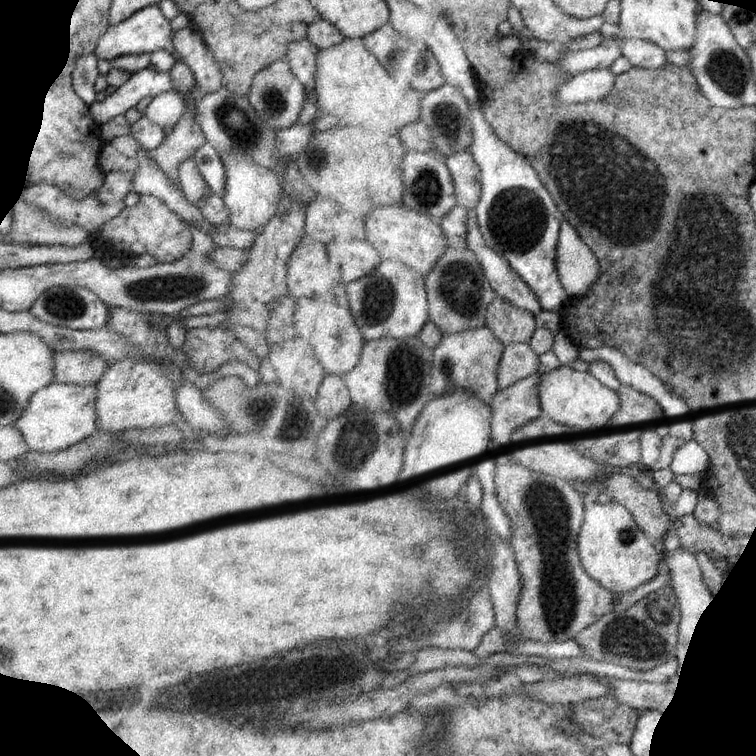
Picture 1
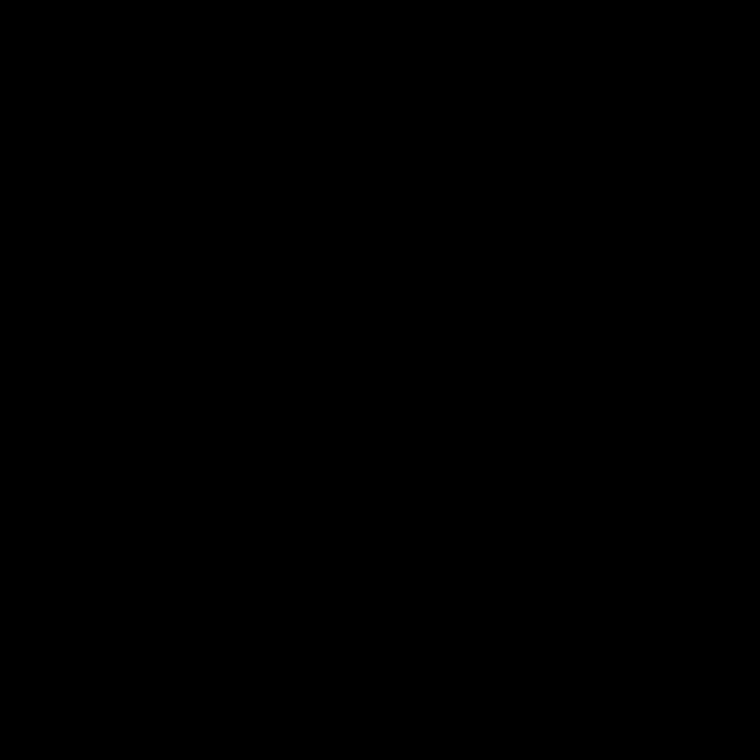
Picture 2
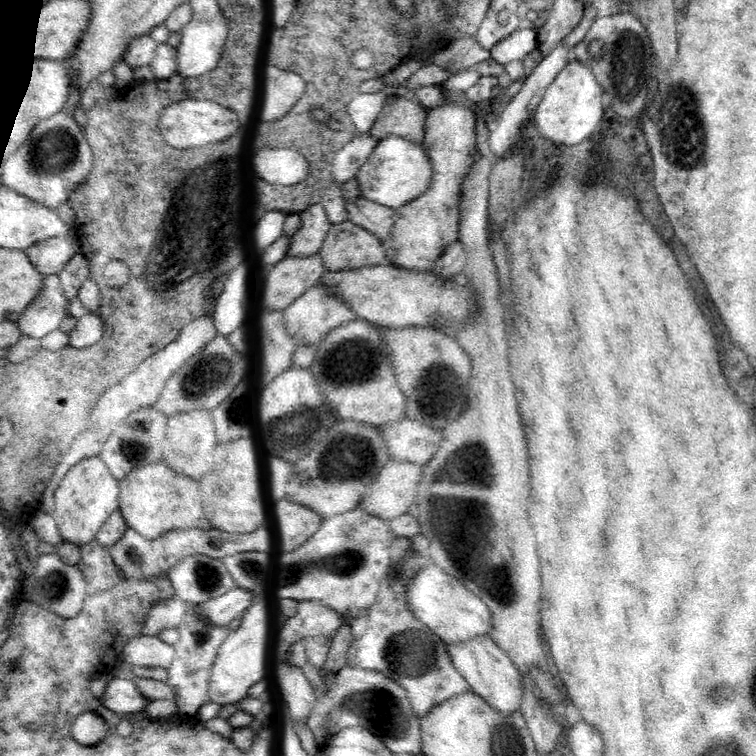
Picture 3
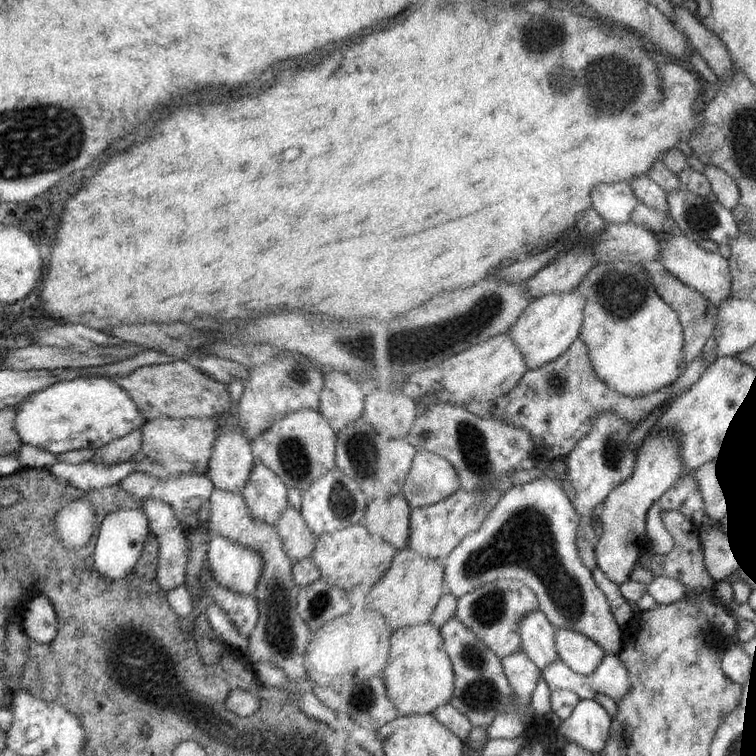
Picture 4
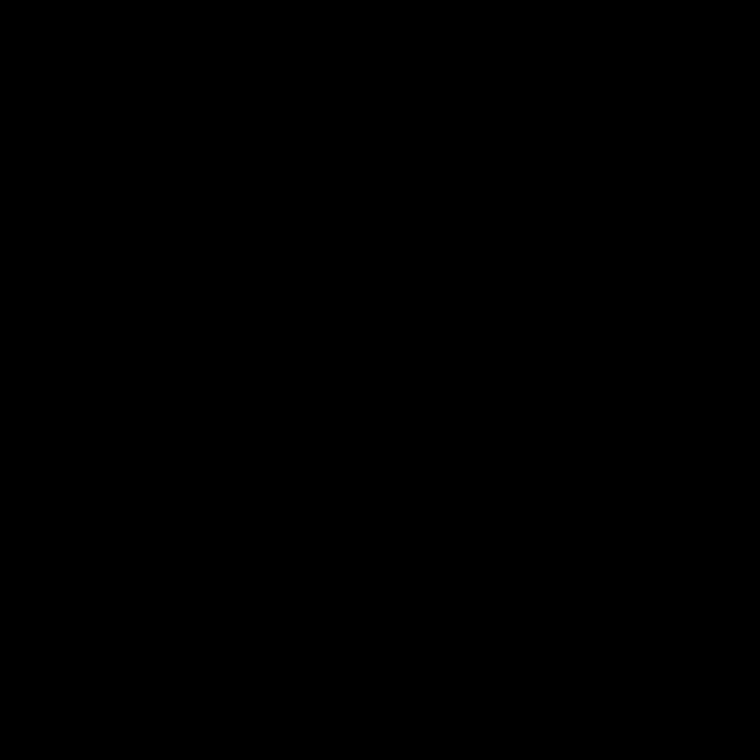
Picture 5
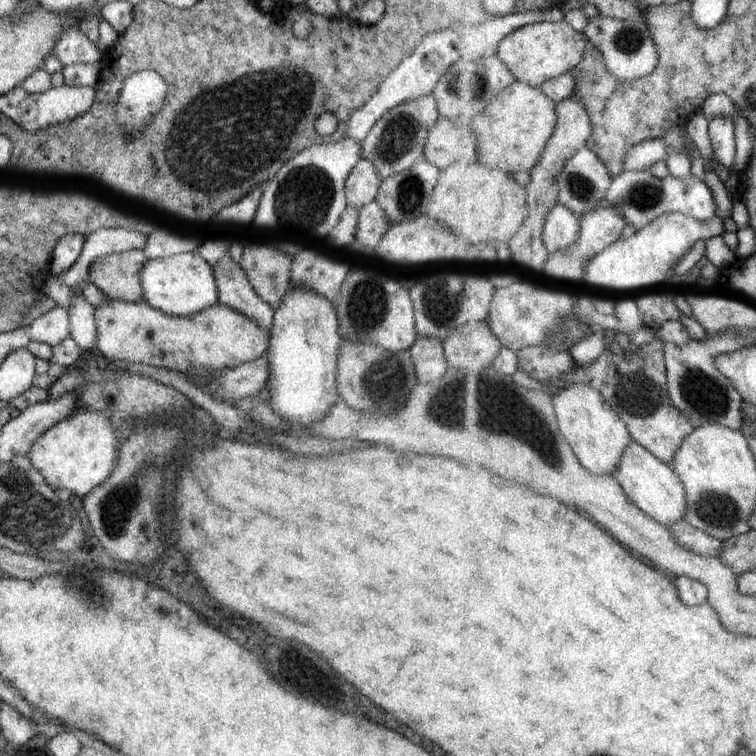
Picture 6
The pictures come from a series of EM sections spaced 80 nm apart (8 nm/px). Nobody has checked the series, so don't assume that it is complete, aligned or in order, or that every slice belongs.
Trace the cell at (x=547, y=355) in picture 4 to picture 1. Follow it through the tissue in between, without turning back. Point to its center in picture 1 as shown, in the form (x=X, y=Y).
(x=53, y=418)

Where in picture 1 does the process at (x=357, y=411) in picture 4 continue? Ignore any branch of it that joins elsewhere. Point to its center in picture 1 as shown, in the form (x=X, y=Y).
(x=334, y=399)

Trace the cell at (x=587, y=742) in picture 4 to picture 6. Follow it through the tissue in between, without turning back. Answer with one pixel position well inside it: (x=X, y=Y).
(x=721, y=131)

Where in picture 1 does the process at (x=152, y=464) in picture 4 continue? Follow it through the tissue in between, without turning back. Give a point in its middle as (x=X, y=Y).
(x=518, y=362)

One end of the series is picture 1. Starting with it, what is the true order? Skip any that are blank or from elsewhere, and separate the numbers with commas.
1, 6, 3, 4

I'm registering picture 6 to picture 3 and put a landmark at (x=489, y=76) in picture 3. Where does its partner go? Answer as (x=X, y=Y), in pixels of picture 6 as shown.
(x=49, y=355)

